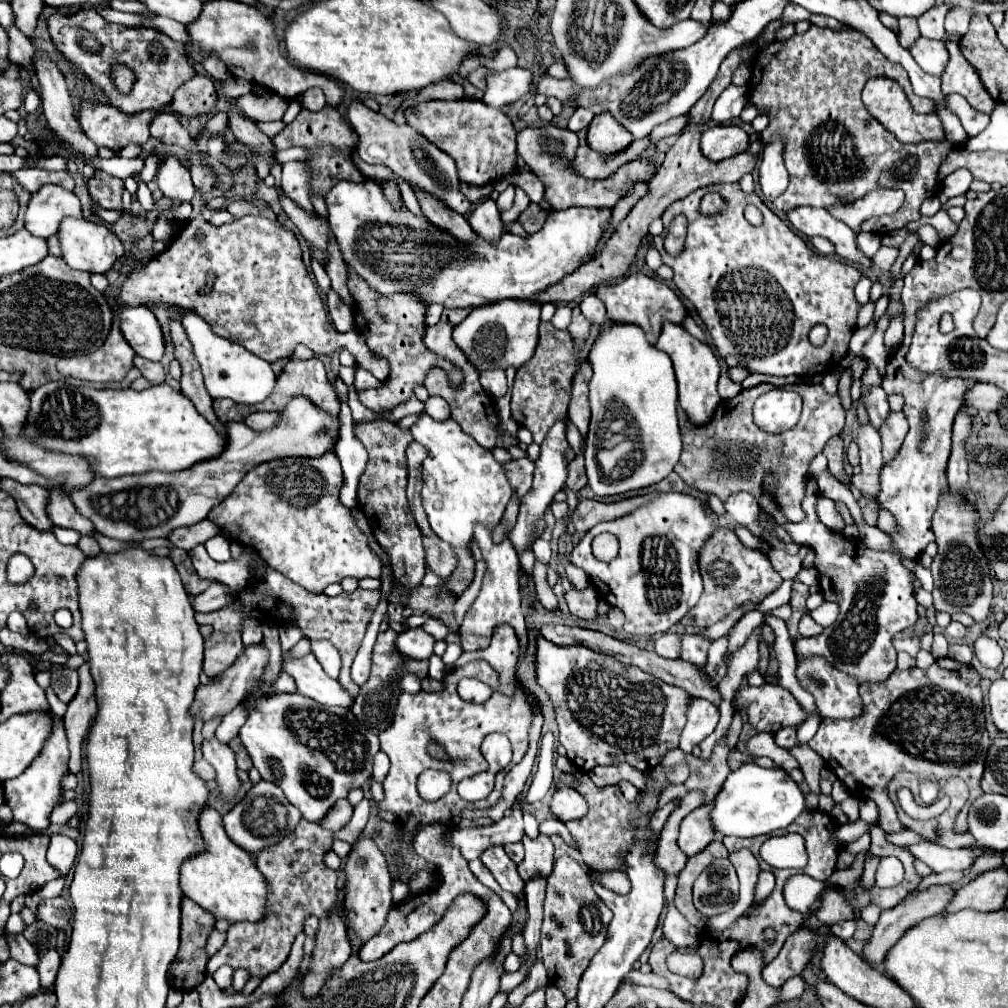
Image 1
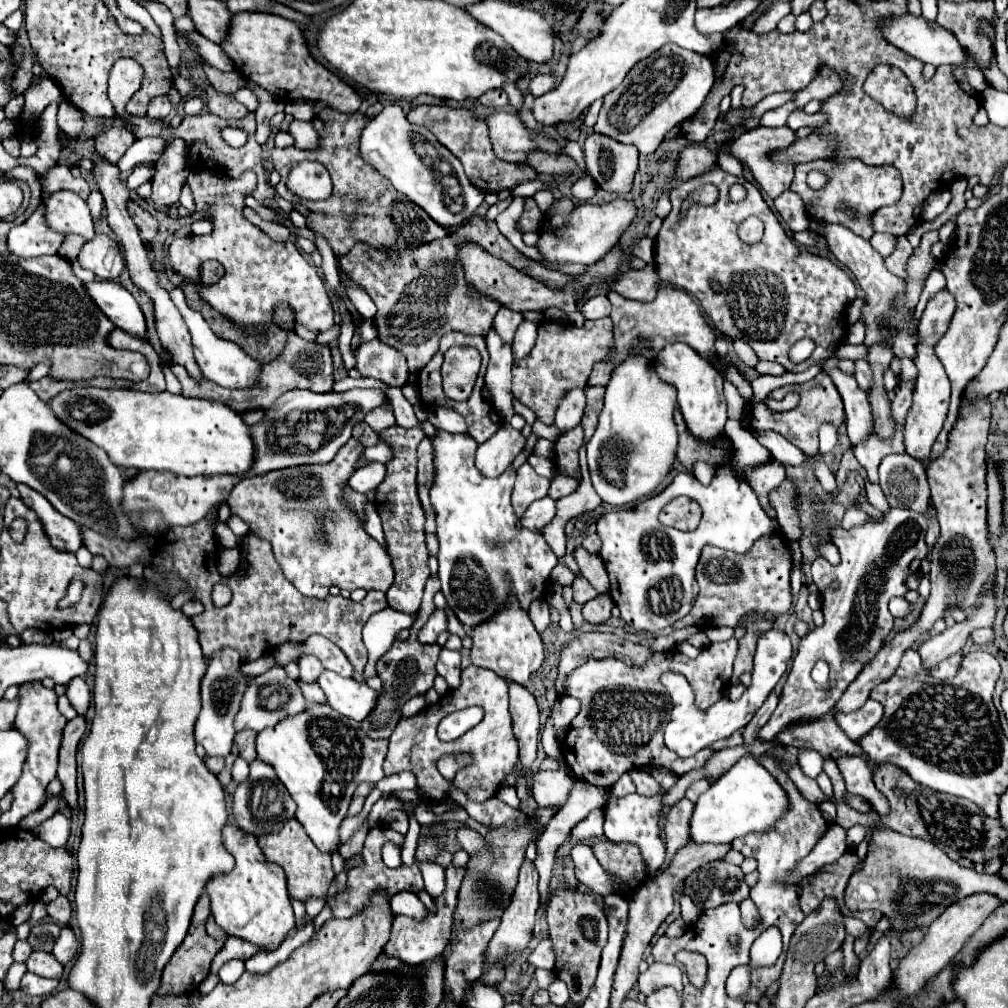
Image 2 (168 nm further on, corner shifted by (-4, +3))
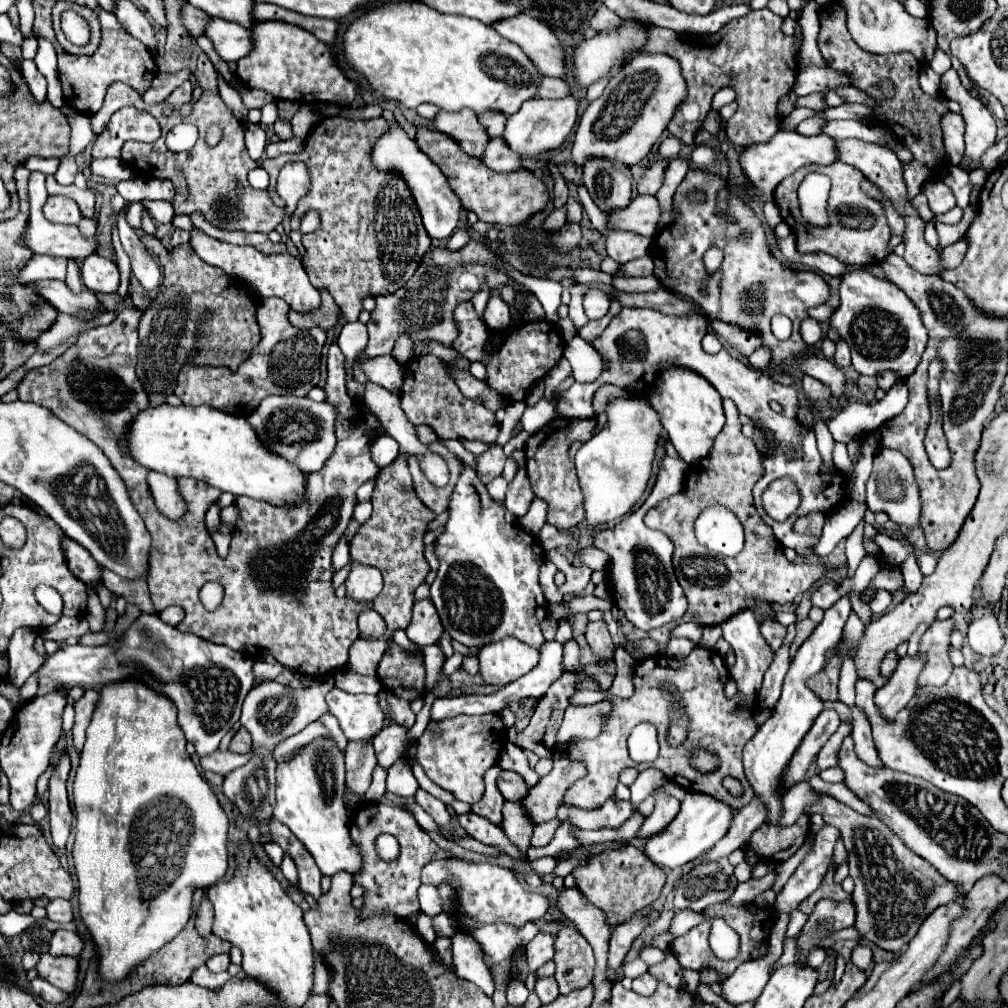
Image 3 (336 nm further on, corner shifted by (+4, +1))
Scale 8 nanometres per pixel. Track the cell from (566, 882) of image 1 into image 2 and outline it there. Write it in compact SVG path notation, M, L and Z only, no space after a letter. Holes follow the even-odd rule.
M558 888L552 894L550 904L546 908L546 920L548 920L548 928L550 928L550 942L552 942L554 954L556 954L554 972L562 982L566 982L566 986L570 990L570 1000L574 1004L582 1004L588 998L590 988L596 980L600 952L608 940L606 914L598 906L598 902L592 894L584 894L574 888Z

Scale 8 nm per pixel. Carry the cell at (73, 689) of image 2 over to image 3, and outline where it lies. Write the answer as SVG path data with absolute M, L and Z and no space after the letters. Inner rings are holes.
M90 688L90 690L86 690L86 694L74 706L74 710L76 710L76 722L74 722L74 728L72 728L72 738L74 738L74 748L76 748L78 754L82 752L84 732L86 732L86 728L90 724L90 718L94 714L98 698L100 698L100 692Z

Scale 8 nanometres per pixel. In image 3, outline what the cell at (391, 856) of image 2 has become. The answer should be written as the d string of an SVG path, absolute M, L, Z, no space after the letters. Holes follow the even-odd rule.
M382 834L380 838L378 838L378 842L376 842L376 850L378 850L378 854L380 854L380 858L384 858L384 860L394 860L394 858L398 858L398 842L396 842L396 838L394 836L390 836L390 834Z

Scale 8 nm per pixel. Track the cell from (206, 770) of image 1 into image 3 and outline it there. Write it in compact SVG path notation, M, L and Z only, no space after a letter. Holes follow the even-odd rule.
M216 750L208 756L202 756L200 758L200 764L204 770L210 770L214 774L220 774L220 776L228 776L232 770L244 766L244 762L248 760L248 754L242 756L242 754L236 754L236 752L230 752L230 750Z

